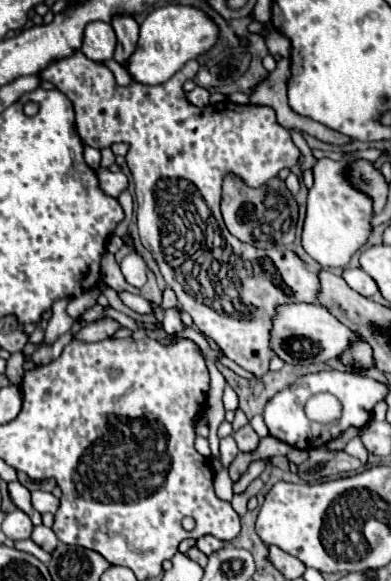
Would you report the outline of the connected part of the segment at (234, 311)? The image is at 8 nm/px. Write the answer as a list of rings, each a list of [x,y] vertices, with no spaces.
[[[81,51],[51,63],[39,73],[43,81],[51,81],[63,91],[75,107],[77,133],[89,147],[103,149],[111,143],[127,143],[127,165],[135,181],[137,193],[137,225],[139,237],[145,249],[153,253],[159,263],[161,275],[175,291],[179,305],[193,317],[197,329],[211,337],[217,347],[239,367],[263,377],[269,371],[271,353],[271,317],[275,317],[275,305],[311,303],[319,305],[319,277],[309,269],[305,261],[289,249],[259,249],[237,241],[223,223],[221,211],[215,207],[221,201],[223,177],[235,175],[245,185],[259,187],[275,177],[283,167],[293,167],[301,151],[291,141],[287,129],[275,121],[275,111],[267,105],[237,105],[217,103],[209,107],[193,107],[183,91],[183,83],[195,77],[199,69],[197,61],[189,61],[169,81],[161,85],[133,83],[119,87],[113,73],[105,63],[87,59]]]

